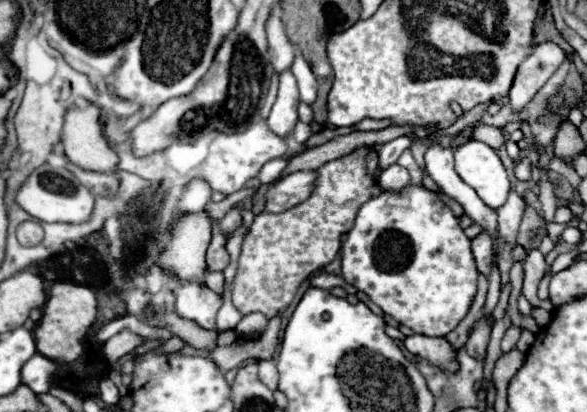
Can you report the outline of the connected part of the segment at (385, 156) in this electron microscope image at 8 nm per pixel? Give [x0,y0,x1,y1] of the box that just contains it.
[378,136,412,170]

